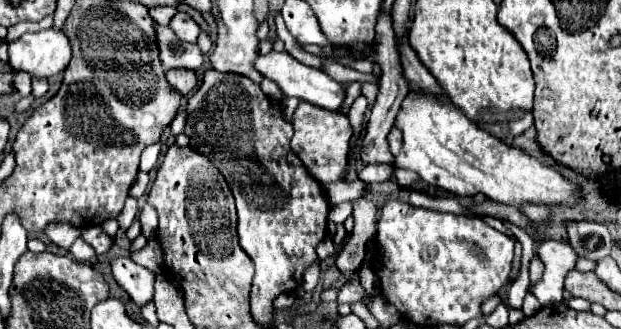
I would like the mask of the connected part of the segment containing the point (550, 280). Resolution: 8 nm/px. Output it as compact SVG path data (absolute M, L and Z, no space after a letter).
M555 240L543 242L537 253L545 269L541 280L531 286L529 290L534 296L537 296L541 306L561 302L563 278L569 270L575 268L577 254L573 252L573 248L569 248L569 244L555 242Z

